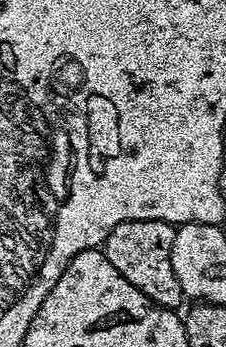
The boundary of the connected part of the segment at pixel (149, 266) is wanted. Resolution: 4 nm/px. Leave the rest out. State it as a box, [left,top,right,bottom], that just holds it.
[105,220,185,308]

